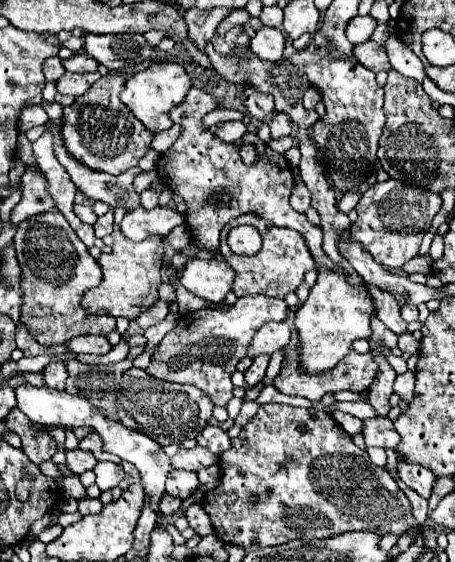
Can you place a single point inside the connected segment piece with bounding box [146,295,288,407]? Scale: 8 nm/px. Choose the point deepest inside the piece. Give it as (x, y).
(204, 348)

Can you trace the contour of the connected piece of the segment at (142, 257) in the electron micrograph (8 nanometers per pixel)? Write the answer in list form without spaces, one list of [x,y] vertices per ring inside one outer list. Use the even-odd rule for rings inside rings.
[[[123,208],[114,210],[114,227],[112,237],[114,237],[114,251],[110,255],[102,253],[98,263],[102,267],[104,279],[96,289],[90,289],[84,293],[80,305],[88,313],[96,315],[112,315],[112,317],[128,317],[134,319],[140,311],[152,307],[158,299],[158,283],[160,283],[160,269],[164,263],[164,251],[162,251],[162,237],[148,237],[140,243],[126,241],[124,237],[118,235],[118,226],[122,221],[126,211]]]

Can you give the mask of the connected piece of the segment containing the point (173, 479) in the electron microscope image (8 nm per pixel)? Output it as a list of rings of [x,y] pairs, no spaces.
[[[174,469],[166,481],[166,493],[174,495],[178,499],[190,497],[196,487],[198,487],[198,477],[194,473],[188,473],[188,471]]]

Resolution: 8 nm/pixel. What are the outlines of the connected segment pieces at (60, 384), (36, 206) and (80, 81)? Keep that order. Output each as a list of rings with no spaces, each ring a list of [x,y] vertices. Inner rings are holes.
[[[50,363],[44,371],[44,381],[48,387],[54,387],[54,389],[60,389],[64,391],[66,389],[66,379],[68,379],[68,371],[62,363]]]
[[[26,165],[22,175],[22,199],[12,209],[12,221],[18,225],[28,217],[36,217],[56,207],[52,195],[48,193],[48,181],[38,165]]]
[[[94,71],[94,73],[64,73],[56,81],[56,87],[64,95],[78,97],[78,95],[84,95],[90,89],[90,85],[94,81],[98,81],[98,79],[100,79],[100,73],[98,71]]]

